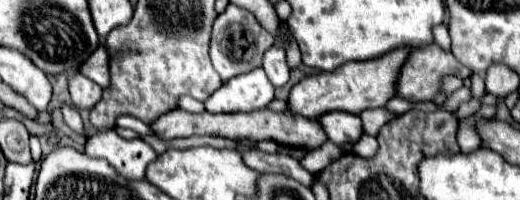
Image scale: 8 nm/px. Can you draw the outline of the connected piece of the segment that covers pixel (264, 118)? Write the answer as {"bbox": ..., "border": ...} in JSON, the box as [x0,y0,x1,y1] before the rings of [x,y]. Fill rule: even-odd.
{"bbox":[151,108,329,150],"border":[[[175,108],[175,110],[169,110],[167,114],[163,114],[161,118],[157,118],[151,124],[151,128],[155,130],[155,134],[159,134],[165,140],[195,136],[195,134],[209,134],[209,136],[229,138],[229,140],[235,140],[235,142],[237,140],[255,140],[255,142],[273,140],[281,146],[295,146],[295,148],[305,148],[305,150],[319,148],[321,144],[325,144],[329,140],[323,126],[319,126],[319,120],[293,116],[289,112],[277,114],[277,112],[271,112],[267,108],[255,110],[255,112],[235,112],[235,114],[213,114],[213,112],[191,114],[187,110]]]}

